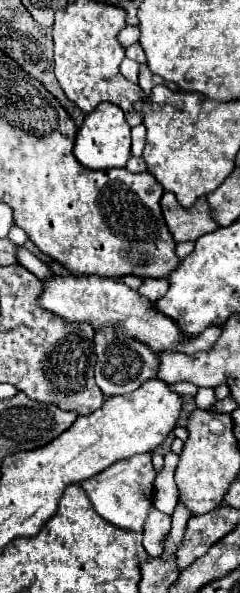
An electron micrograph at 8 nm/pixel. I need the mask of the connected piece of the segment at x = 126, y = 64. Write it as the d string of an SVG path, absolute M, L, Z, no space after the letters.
M124 58L124 62L120 64L122 76L128 78L130 82L136 82L138 80L138 68L140 68L140 64L134 62L134 60L128 60L128 58Z

